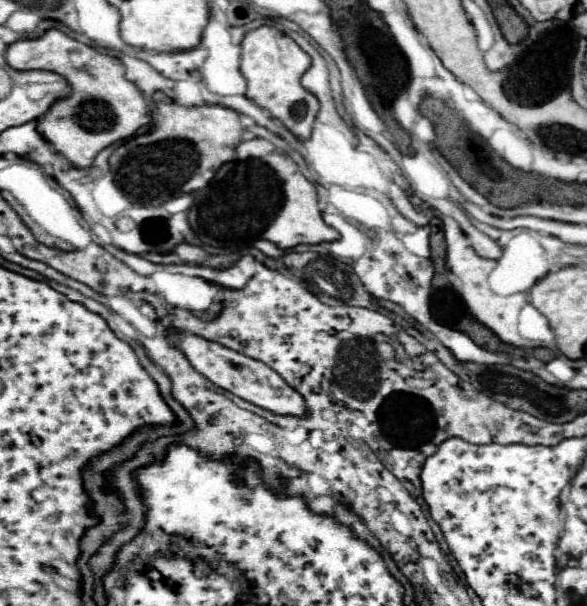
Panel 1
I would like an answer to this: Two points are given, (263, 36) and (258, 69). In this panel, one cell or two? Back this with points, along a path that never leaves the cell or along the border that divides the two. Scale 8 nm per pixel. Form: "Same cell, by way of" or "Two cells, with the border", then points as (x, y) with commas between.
Same cell, by way of (260, 55)

